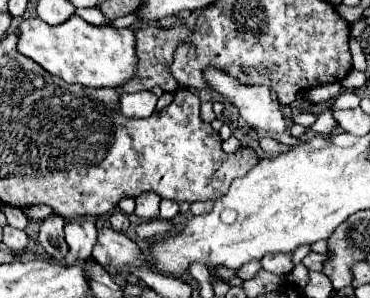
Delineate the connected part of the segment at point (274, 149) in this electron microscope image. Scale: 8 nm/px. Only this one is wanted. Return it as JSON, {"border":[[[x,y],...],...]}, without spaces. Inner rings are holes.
{"border":[[[263,137],[263,139],[259,141],[259,145],[261,145],[261,149],[263,149],[265,153],[269,153],[269,155],[279,155],[279,153],[291,151],[289,145],[283,145],[283,143],[279,143],[279,141],[271,139],[271,137]]]}

